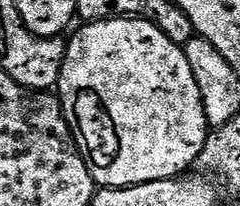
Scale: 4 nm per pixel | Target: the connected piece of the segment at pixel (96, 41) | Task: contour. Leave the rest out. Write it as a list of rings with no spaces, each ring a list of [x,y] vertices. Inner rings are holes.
[[[109,18],[79,27],[66,42],[56,94],[95,183],[102,188],[135,186],[185,175],[189,171],[186,169],[197,163],[208,133],[200,84],[192,76],[185,49],[143,18]]]

